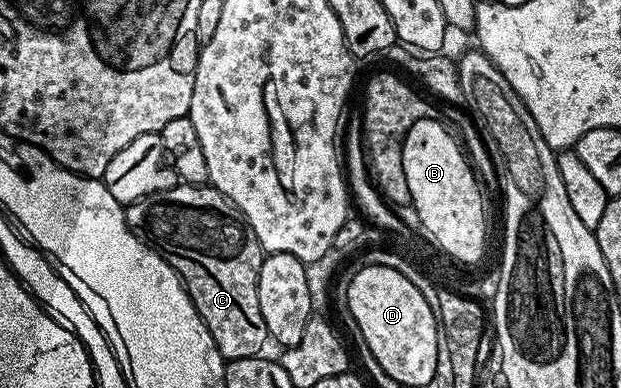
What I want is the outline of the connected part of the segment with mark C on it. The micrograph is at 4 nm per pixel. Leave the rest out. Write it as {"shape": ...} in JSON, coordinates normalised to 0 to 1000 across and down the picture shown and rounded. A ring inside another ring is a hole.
{"shape":[[[290,469],[280,485],[203,528],[201,544],[206,593],[266,675],[272,675],[295,724],[317,809],[324,809],[324,830],[337,840],[343,894],[356,902],[361,930],[419,915],[424,894],[433,887],[427,820],[420,820],[420,778],[414,778],[414,727],[427,652],[378,528],[333,474]]]}

